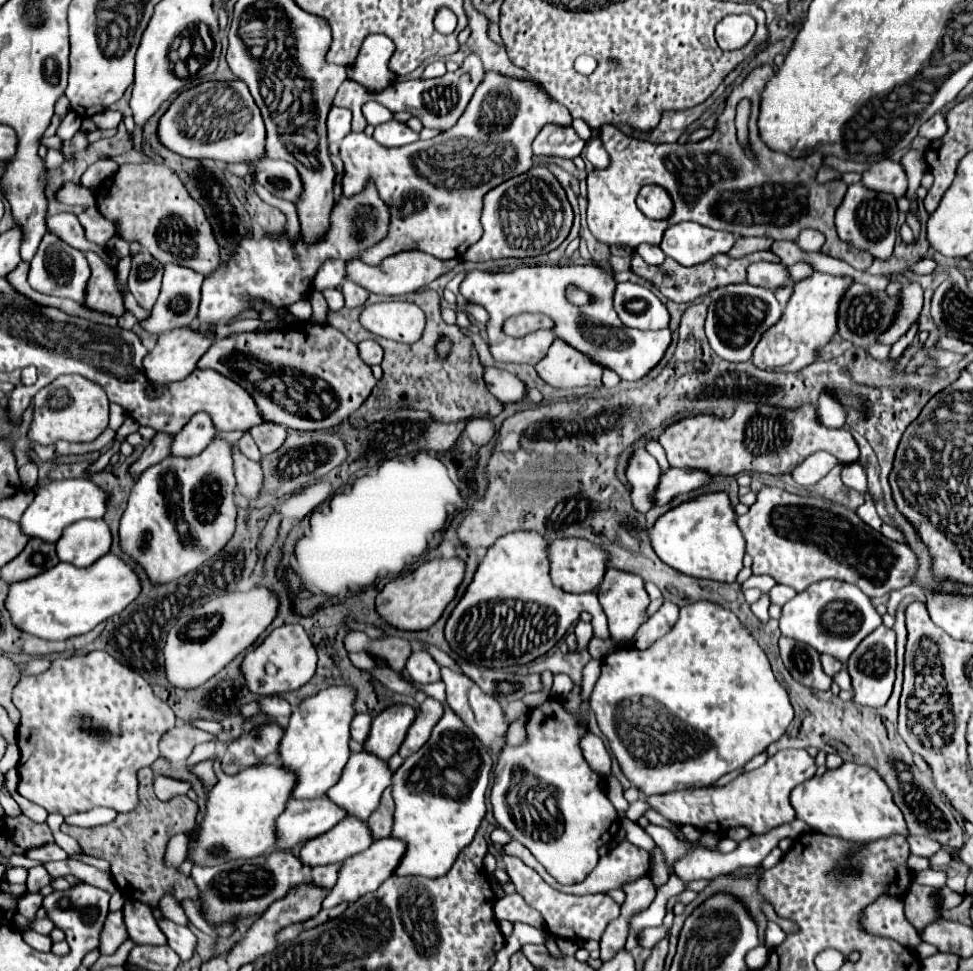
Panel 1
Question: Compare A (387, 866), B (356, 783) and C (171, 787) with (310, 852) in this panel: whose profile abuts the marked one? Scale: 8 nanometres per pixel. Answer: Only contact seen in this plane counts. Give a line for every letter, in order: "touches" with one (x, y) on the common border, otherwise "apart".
A: touches (357, 852)
B: touches (355, 817)
C: apart

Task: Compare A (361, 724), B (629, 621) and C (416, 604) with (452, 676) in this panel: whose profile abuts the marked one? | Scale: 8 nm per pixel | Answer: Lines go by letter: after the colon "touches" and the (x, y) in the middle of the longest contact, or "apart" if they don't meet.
A: apart
B: apart
C: apart

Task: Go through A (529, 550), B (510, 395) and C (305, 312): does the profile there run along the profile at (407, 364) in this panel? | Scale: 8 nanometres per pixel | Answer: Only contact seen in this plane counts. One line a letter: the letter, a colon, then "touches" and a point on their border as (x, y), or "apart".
A: apart
B: touches (488, 388)
C: apart

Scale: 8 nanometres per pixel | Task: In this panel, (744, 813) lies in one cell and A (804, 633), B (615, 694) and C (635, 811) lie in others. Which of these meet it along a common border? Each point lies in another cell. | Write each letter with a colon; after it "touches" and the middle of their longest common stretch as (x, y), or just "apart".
A: apart
B: touches (677, 790)
C: touches (646, 803)

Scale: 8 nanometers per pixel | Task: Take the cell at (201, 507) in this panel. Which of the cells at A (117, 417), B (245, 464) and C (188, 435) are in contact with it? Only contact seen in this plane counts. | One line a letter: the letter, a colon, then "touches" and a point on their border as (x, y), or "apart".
A: apart
B: touches (233, 468)
C: touches (195, 454)

